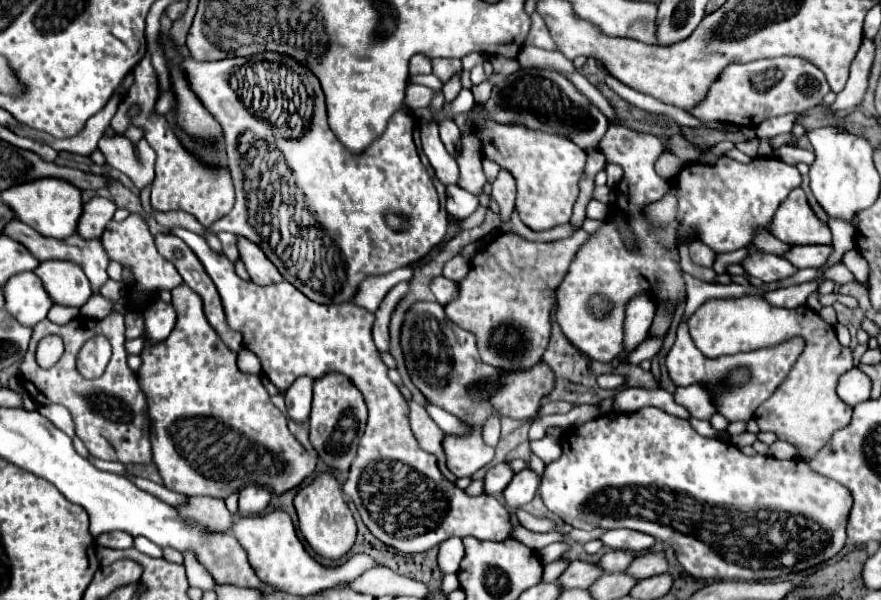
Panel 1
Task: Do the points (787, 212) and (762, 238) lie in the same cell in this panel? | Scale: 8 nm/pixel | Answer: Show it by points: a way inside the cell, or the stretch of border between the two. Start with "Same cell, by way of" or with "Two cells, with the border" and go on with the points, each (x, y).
Two cells, with the border (768, 229), (775, 238), (785, 242), (785, 244), (790, 244), (790, 246)

